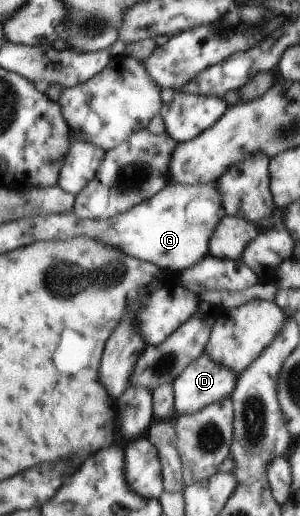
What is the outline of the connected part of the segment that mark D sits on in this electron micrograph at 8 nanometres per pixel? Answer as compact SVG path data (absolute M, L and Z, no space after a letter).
M202 354L175 379L174 383L171 383L174 390L176 416L196 413L207 405L216 403L216 401L220 401L226 397L231 397L235 386L238 385L237 381L236 373L232 369L222 367L211 357Z

